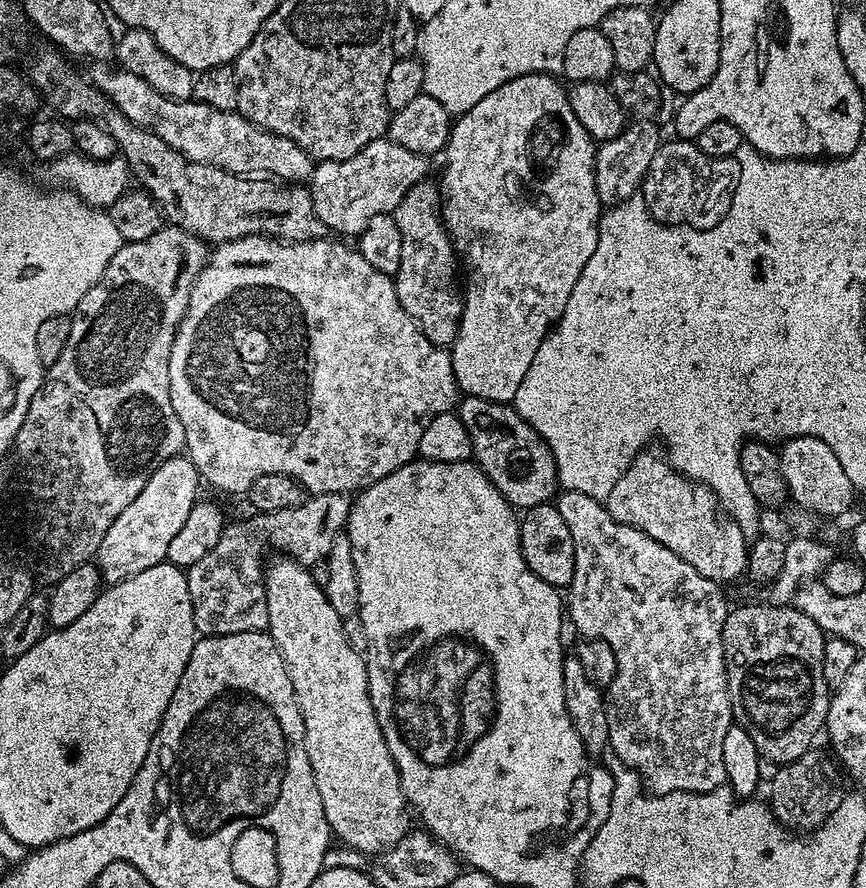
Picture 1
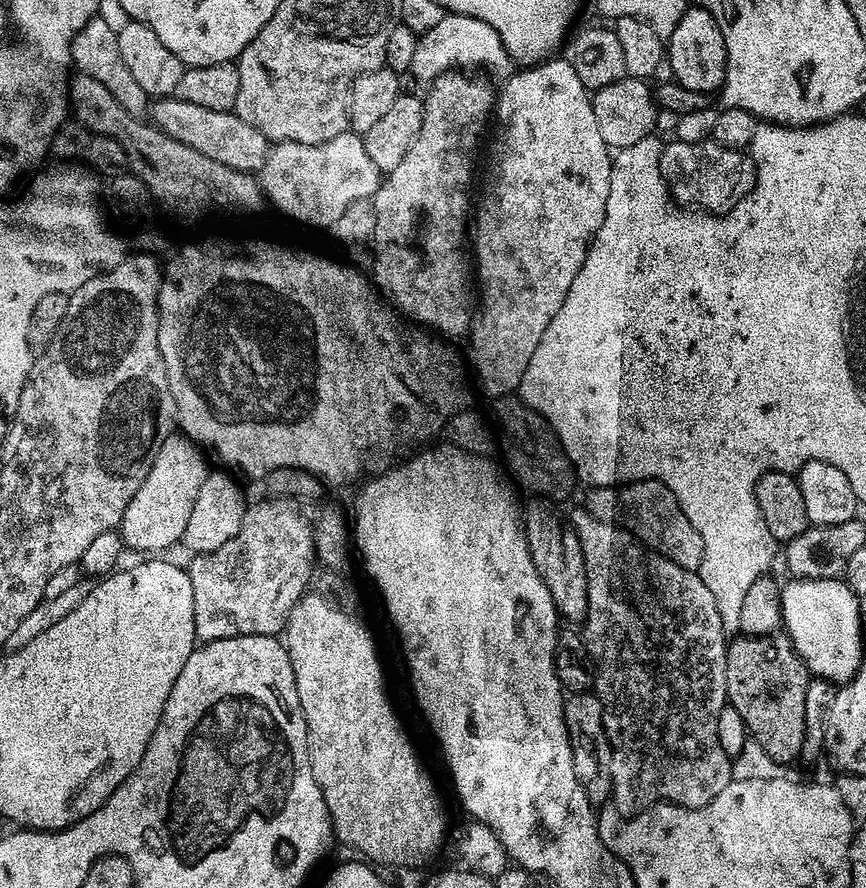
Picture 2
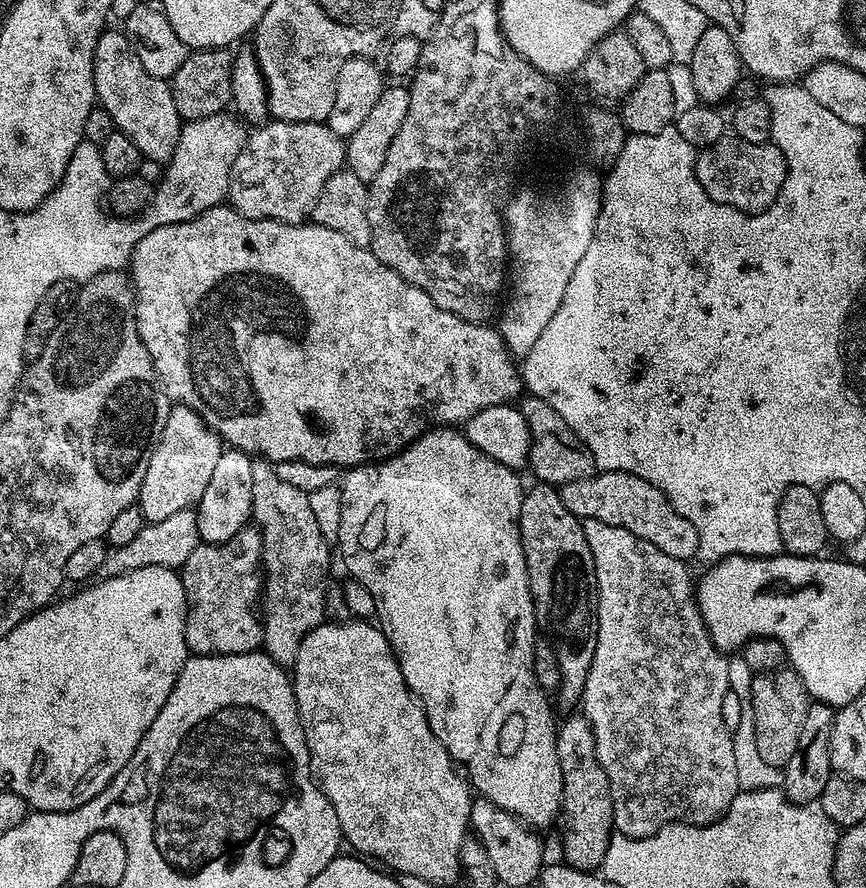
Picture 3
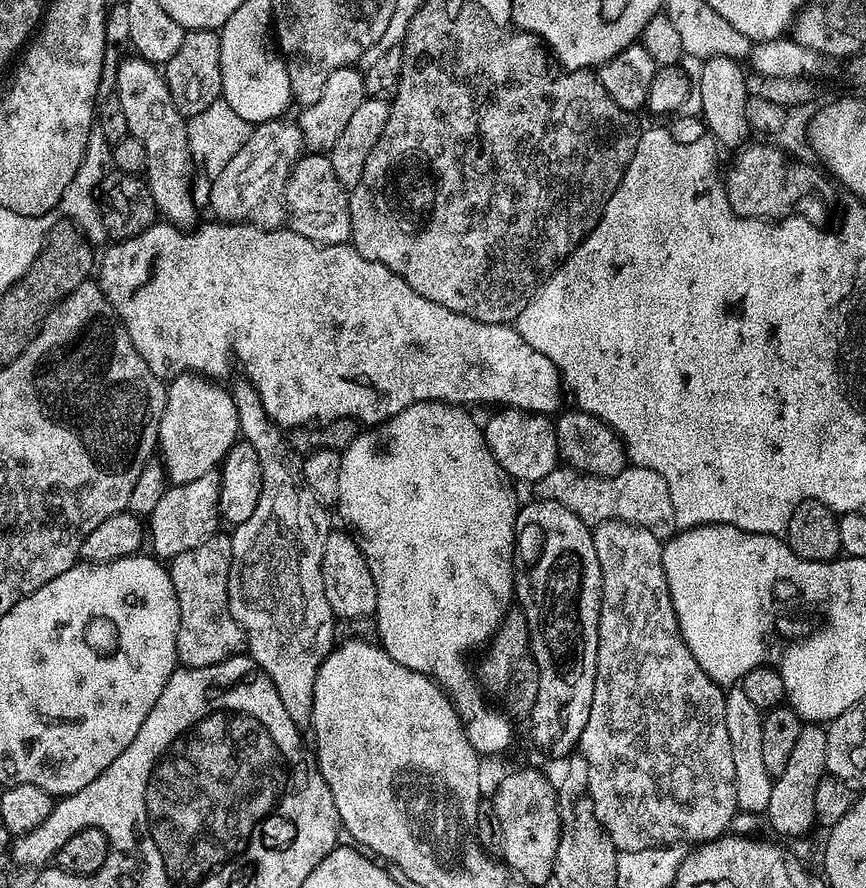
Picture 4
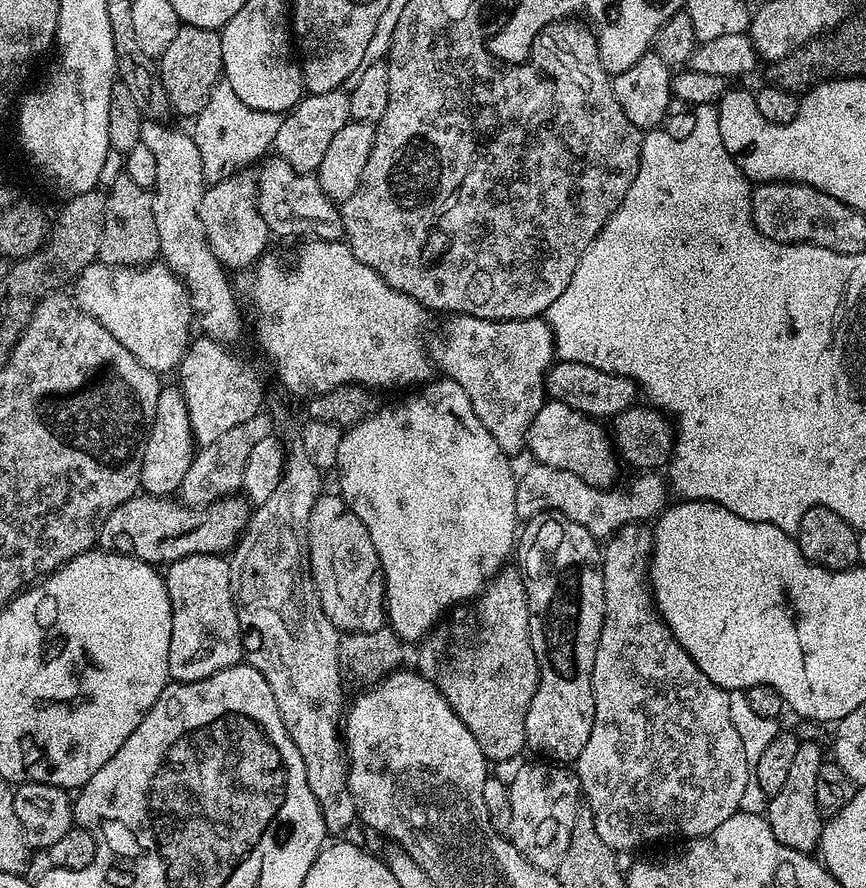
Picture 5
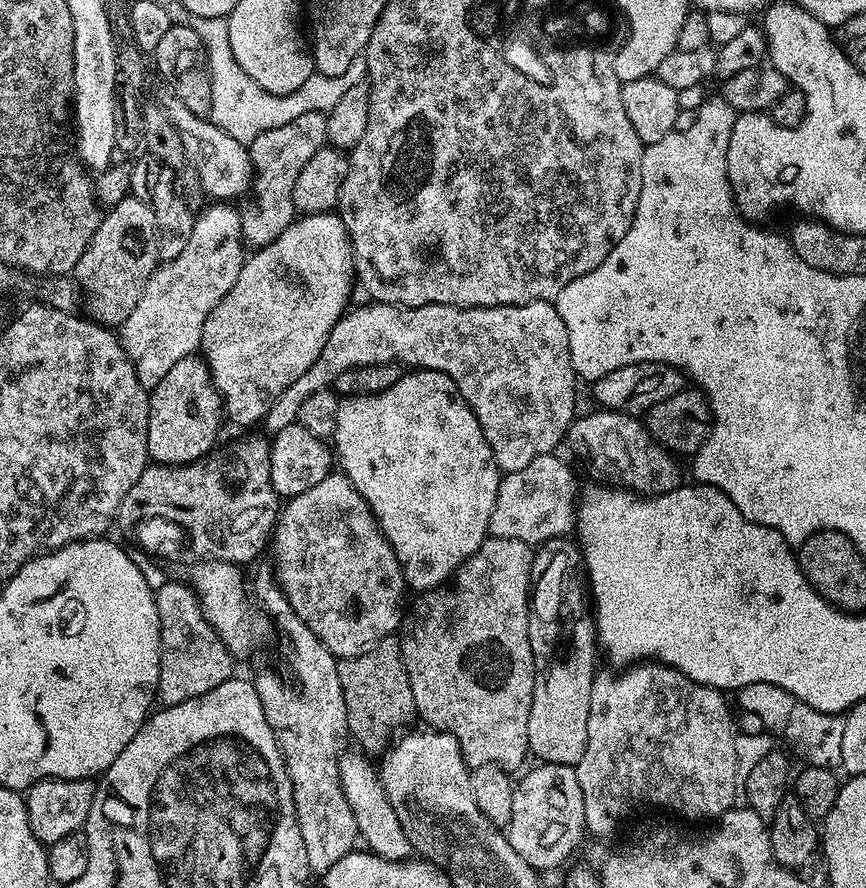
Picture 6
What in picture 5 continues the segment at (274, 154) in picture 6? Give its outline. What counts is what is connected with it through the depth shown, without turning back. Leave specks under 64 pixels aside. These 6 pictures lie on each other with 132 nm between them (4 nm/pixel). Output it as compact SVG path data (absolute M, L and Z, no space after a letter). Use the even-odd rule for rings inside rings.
M343 90L326 94L308 94L281 119L274 145L278 156L298 173L315 173L322 162L334 134L350 123L348 93Z

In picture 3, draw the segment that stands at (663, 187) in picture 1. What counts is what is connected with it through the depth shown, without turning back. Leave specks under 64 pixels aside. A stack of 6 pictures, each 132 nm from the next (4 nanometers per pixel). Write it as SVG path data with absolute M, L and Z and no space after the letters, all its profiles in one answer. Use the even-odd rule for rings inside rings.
M720 138L709 143L707 148L699 149L695 166L698 182L715 204L725 204L749 214L764 212L775 202L777 194L780 193L780 187L784 185L784 180L788 177L788 164L784 160L784 152L781 149L776 149L775 143L772 142L755 144L739 138L731 139L723 140Z

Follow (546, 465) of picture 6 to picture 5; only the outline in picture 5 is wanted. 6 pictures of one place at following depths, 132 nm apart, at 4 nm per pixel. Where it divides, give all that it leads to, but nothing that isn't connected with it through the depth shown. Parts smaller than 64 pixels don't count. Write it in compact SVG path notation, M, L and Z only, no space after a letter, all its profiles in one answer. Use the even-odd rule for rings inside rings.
M537 463L531 467L524 473L521 471L516 482L516 514L524 522L535 516L559 514L586 526L586 530L590 530L594 537L607 538L623 524L655 521L669 503L670 488L660 474L637 475L640 477L624 493L596 488L578 478L578 474L570 474L570 470L558 470L554 466Z

